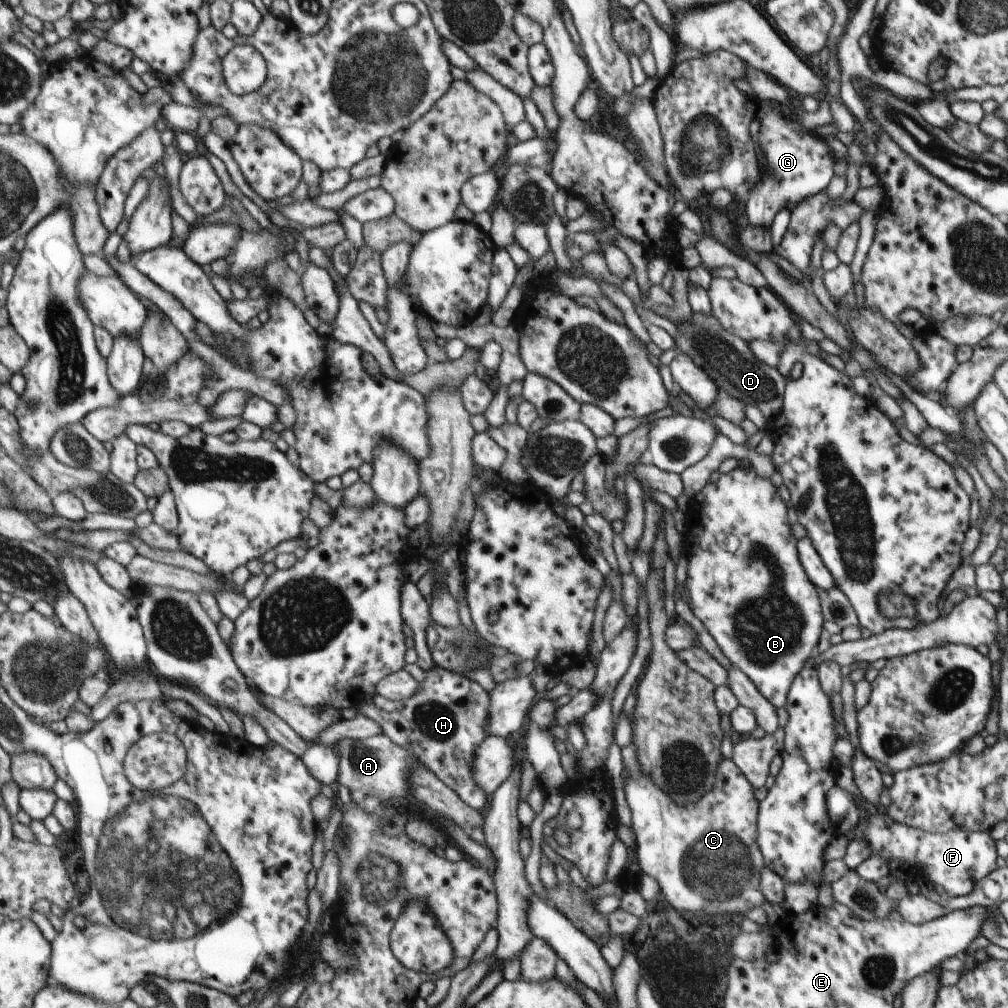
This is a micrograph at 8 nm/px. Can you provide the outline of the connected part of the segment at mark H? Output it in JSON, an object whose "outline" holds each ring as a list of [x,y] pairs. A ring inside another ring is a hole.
{"outline":[[[434,665],[424,672],[424,682],[417,685],[416,693],[411,698],[388,701],[378,696],[374,702],[357,710],[359,715],[376,722],[388,739],[417,755],[421,764],[462,802],[477,812],[482,810],[488,795],[478,788],[471,776],[475,749],[488,736],[489,694],[479,683],[456,671]]]}

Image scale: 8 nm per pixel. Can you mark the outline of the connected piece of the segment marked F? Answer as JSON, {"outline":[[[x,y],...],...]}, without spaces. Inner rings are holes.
{"outline":[[[874,814],[868,820],[859,820],[854,829],[854,839],[872,844],[872,856],[879,857],[884,861],[898,860],[903,862],[906,868],[916,870],[916,866],[922,871],[924,877],[932,885],[940,885],[946,890],[947,897],[964,897],[973,893],[973,890],[982,878],[989,876],[996,868],[996,844],[988,836],[988,832],[954,830],[950,833],[924,833],[913,827],[902,825],[890,819],[885,814]]]}

